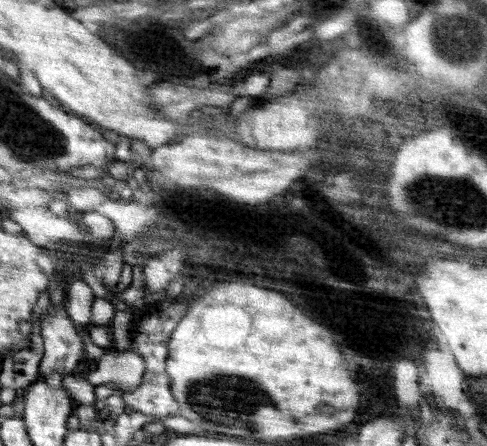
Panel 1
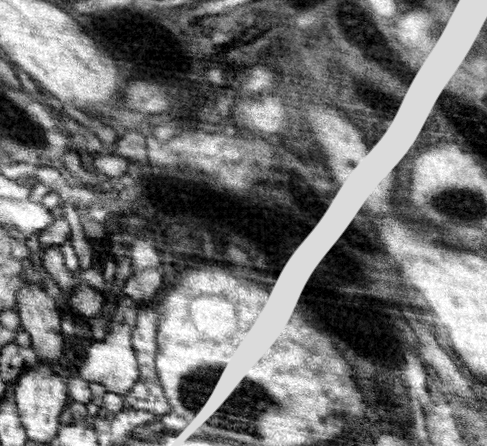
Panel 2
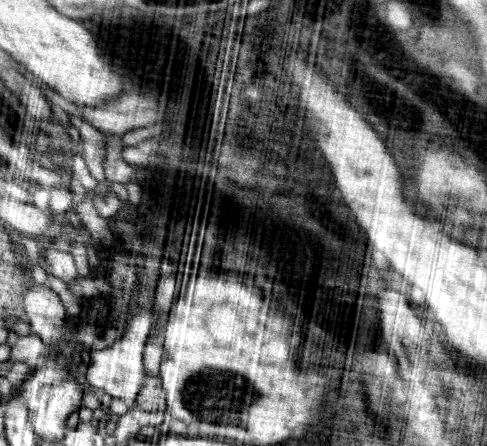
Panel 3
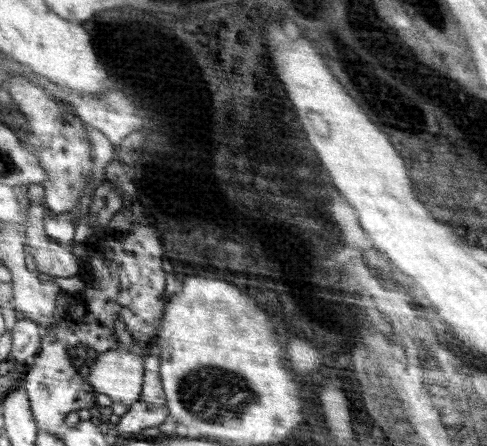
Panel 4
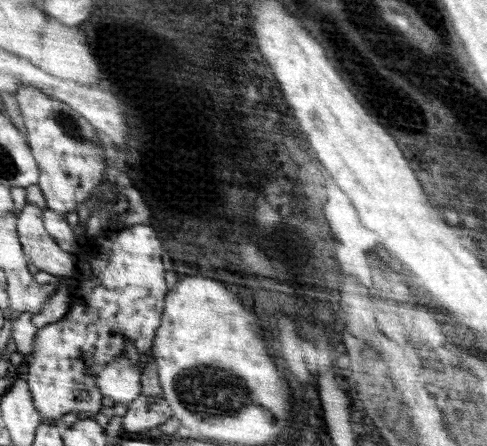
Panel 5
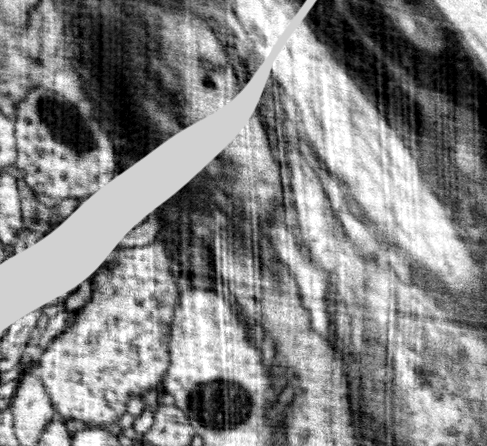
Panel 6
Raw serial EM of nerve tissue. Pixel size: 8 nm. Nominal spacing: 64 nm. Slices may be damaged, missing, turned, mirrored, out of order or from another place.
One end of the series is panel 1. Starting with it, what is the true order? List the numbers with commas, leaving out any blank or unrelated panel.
1, 2, 3, 4, 5, 6

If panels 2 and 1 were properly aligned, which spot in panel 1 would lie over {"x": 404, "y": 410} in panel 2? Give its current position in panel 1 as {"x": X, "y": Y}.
{"x": 391, "y": 401}

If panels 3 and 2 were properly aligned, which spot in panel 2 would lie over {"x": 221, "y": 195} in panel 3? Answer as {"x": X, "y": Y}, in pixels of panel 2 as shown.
{"x": 208, "y": 187}

